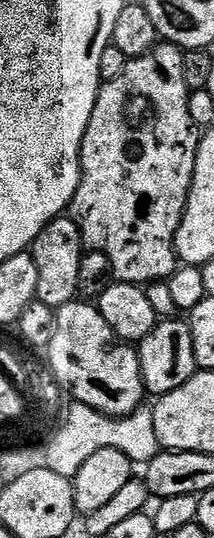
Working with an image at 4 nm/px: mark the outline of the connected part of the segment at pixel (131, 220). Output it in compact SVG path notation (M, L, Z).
M167 42L157 43L143 56L129 59L122 74L101 87L80 147L80 181L70 205L70 216L79 223L83 247L104 252L111 275L125 284L147 286L164 282L178 267L176 231L184 217L198 143L188 105L190 89L184 76L185 59L177 44Z

